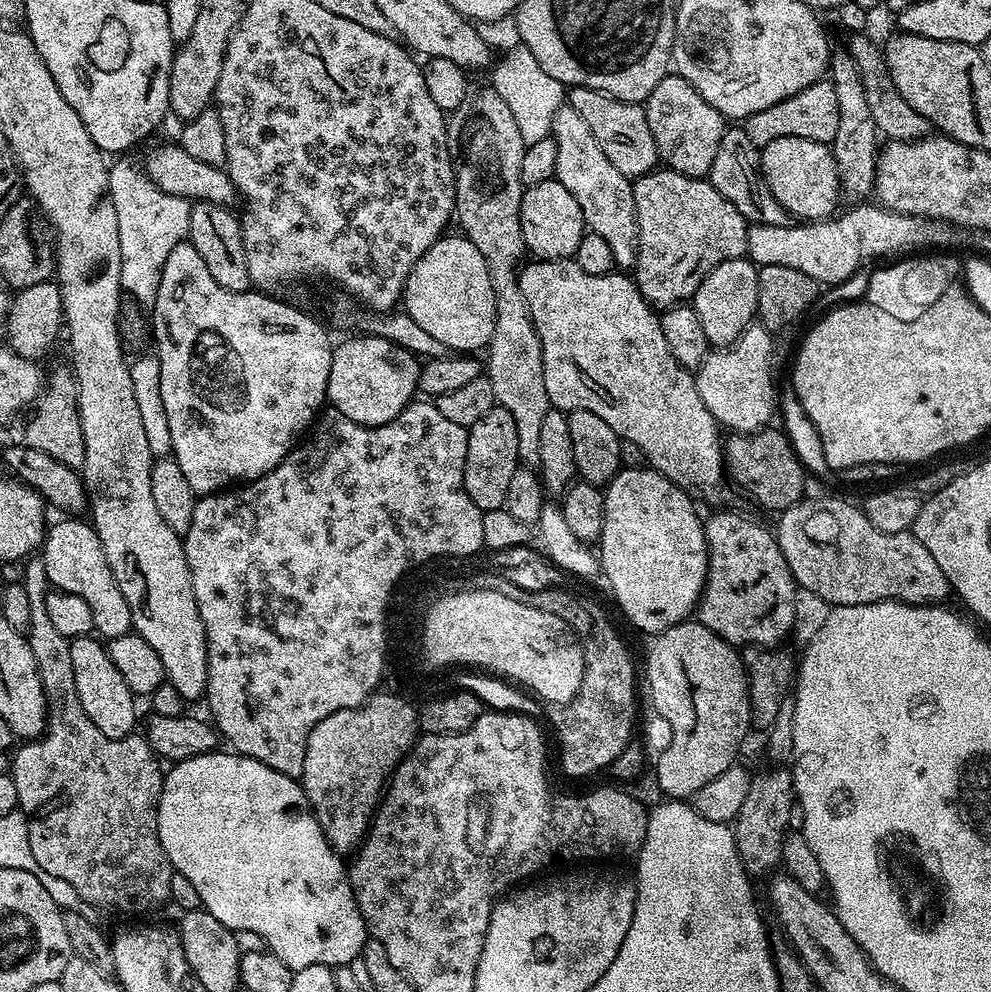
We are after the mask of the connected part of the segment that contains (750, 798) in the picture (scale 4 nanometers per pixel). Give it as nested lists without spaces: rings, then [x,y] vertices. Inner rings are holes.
[[[784,766],[772,767],[776,768],[752,776],[752,785],[746,794],[746,802],[742,802],[742,810],[734,821],[738,854],[746,872],[752,878],[757,878],[763,872],[771,873],[781,867],[784,840],[790,831],[788,823],[791,822],[792,816],[794,820],[791,771]]]

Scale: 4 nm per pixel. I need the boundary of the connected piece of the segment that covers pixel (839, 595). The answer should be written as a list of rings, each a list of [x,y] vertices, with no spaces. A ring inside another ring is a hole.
[[[824,496],[821,500],[801,498],[779,513],[780,521],[774,527],[774,535],[786,562],[792,571],[792,579],[801,589],[813,592],[828,606],[858,606],[873,604],[879,600],[900,600],[904,604],[943,605],[950,596],[950,585],[942,566],[934,562],[934,554],[918,542],[911,531],[898,534],[886,534],[870,522],[863,507],[851,504],[848,500],[839,500],[836,496]]]

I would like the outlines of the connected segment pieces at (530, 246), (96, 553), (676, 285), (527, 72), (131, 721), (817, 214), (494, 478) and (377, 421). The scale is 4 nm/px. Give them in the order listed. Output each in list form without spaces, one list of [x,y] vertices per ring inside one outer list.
[[[555,178],[546,182],[527,185],[520,207],[524,247],[533,257],[542,260],[566,260],[575,257],[578,242],[586,231],[584,215],[574,202],[574,194],[566,190]]]
[[[84,518],[60,519],[64,520],[47,529],[42,545],[42,559],[49,585],[62,592],[78,594],[78,598],[90,606],[94,629],[105,641],[133,631],[130,606],[126,606],[126,598],[122,598],[122,590],[118,590],[110,562],[106,562],[106,550],[102,550],[102,542],[91,523]]]
[[[660,166],[646,173],[645,176],[635,177],[632,180],[632,193],[634,194],[634,206],[636,207],[636,221],[640,227],[638,230],[638,250],[636,251],[636,263],[634,265],[634,279],[640,293],[647,298],[649,304],[655,306],[657,309],[663,310],[691,301],[699,288],[699,284],[710,274],[712,268],[718,266],[723,260],[738,259],[747,253],[748,229],[750,225],[742,214],[738,214],[738,210],[734,210],[734,206],[730,202],[726,202],[726,198],[722,198],[722,194],[718,194],[718,190],[714,190],[711,180],[699,176],[678,174],[673,168]]]
[[[524,45],[512,48],[500,60],[493,67],[495,70],[491,87],[509,107],[510,114],[513,115],[514,122],[521,131],[524,144],[527,146],[547,139],[551,133],[553,116],[564,104],[565,85],[558,82],[557,79],[551,78],[550,74],[547,74],[546,70],[538,65],[534,54]]]
[[[95,635],[74,636],[68,641],[70,646],[70,662],[74,666],[74,686],[78,694],[78,702],[82,702],[82,710],[86,710],[86,718],[106,734],[106,738],[122,739],[133,735],[136,724],[137,697],[126,686],[122,674],[114,662],[110,662],[107,647]]]
[[[778,138],[760,152],[760,168],[764,171],[764,181],[770,194],[774,194],[774,198],[786,209],[789,217],[797,221],[827,220],[837,211],[836,203],[841,203],[840,175],[836,169],[836,159],[832,156],[831,147],[827,144],[810,142],[810,138]]]
[[[494,407],[490,414],[485,414],[468,429],[468,445],[466,446],[466,462],[464,463],[464,485],[466,494],[486,513],[504,506],[506,490],[510,487],[510,478],[522,461],[518,454],[518,430],[514,430],[514,418],[510,410]]]
[[[355,334],[335,345],[330,362],[327,403],[346,418],[377,428],[402,412],[418,392],[421,361],[413,352],[381,336]]]

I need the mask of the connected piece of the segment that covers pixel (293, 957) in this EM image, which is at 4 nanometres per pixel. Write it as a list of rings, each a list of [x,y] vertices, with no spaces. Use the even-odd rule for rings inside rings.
[[[213,750],[201,756],[192,756],[188,760],[175,761],[169,767],[172,769],[167,769],[164,785],[160,791],[158,834],[173,869],[181,872],[186,878],[190,878],[190,886],[198,890],[198,898],[203,911],[214,914],[214,918],[218,918],[222,926],[232,929],[237,934],[253,932],[258,939],[264,940],[263,947],[273,952],[278,958],[282,958],[282,962],[286,962],[288,968],[295,970],[325,964],[327,968],[336,970],[339,969],[339,964],[348,964],[351,960],[359,961],[360,952],[370,938],[370,933],[364,925],[360,907],[356,905],[356,900],[352,897],[349,869],[340,861],[343,860],[341,853],[336,852],[330,846],[322,826],[317,822],[316,815],[312,813],[312,807],[308,805],[301,781],[291,780],[286,774],[278,774],[278,770],[270,770],[270,766],[249,756],[239,755],[232,750],[220,751]]]

